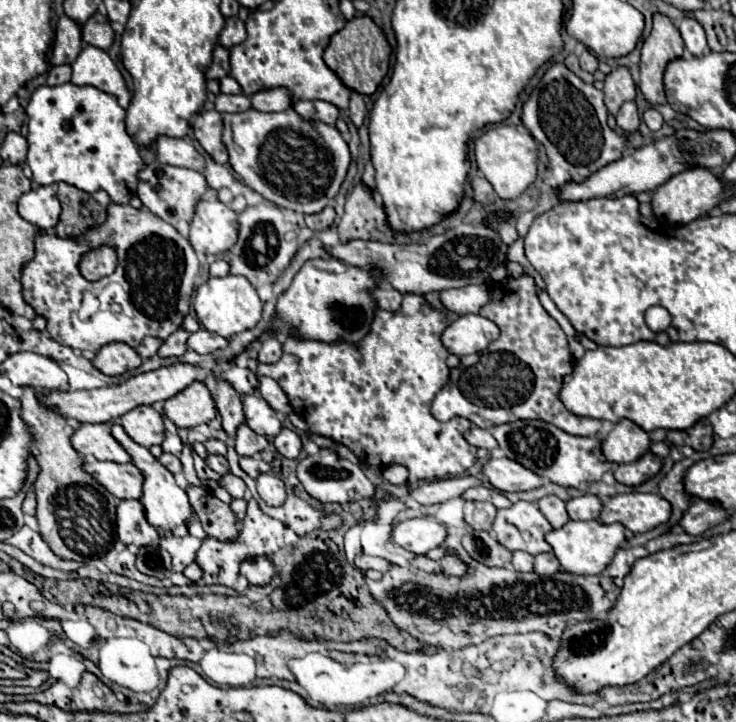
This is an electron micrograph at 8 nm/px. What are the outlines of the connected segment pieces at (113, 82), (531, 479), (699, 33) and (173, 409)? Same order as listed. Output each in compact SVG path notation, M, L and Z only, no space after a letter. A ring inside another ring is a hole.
M90 44L82 48L76 62L72 64L72 82L76 82L76 86L96 86L106 94L116 96L118 102L128 108L130 94L124 76L120 74L112 58L100 48L94 48Z
M500 458L500 460L488 460L482 466L482 476L500 492L524 492L542 486L542 478L528 468L520 466L516 460Z
M682 18L676 22L676 28L686 44L686 52L700 58L700 54L706 54L708 52L708 44L706 44L706 36L704 36L704 30L702 26L692 20L692 18Z
M194 382L180 394L164 402L164 418L170 420L176 428L192 428L196 424L206 424L214 418L214 414L216 404L202 382Z

